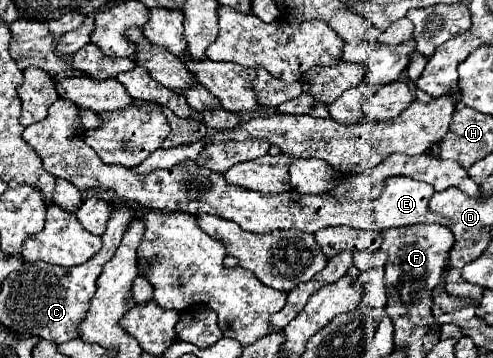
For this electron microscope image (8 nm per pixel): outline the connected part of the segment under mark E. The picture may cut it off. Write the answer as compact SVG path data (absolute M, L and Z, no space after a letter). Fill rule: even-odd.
M57 99L49 107L47 119L25 127L23 139L41 157L45 171L49 171L55 177L71 181L81 191L89 187L115 189L115 193L121 199L135 201L147 209L187 211L191 215L209 213L215 217L235 221L241 229L249 233L269 233L269 231L291 229L291 227L303 233L317 233L319 229L333 227L333 225L345 225L351 229L371 229L371 231L383 231L389 227L405 227L405 225L419 225L419 223L447 225L443 217L433 215L427 209L429 199L435 193L433 185L415 181L411 177L385 179L381 197L373 201L335 199L331 193L301 195L293 189L277 195L263 195L259 191L229 185L223 175L199 167L195 165L195 161L183 161L183 165L175 165L171 169L161 169L147 177L139 177L131 173L131 169L127 167L103 163L93 153L93 149L83 141L83 131L81 129L77 131L77 107L69 99Z

